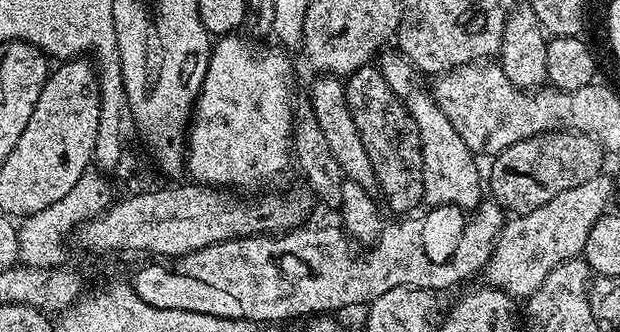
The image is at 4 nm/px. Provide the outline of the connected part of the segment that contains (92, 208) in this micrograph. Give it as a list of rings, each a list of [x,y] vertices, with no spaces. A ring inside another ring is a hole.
[[[90,169],[63,197],[55,201],[55,205],[47,205],[47,209],[39,209],[39,213],[28,216],[20,224],[17,236],[21,250],[20,262],[27,267],[55,267],[62,262],[65,255],[65,235],[72,236],[77,228],[87,219],[93,219],[110,206],[109,183],[104,174]],[[25,223],[25,224],[24,224]]]

